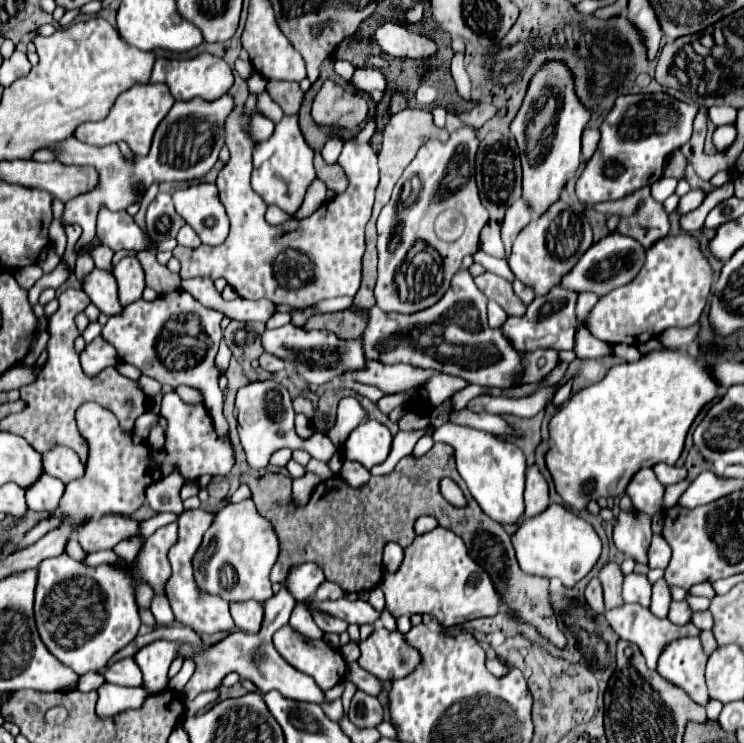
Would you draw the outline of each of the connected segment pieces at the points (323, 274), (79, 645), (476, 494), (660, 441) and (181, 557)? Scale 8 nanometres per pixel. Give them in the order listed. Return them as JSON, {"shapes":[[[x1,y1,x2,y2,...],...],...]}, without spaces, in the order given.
{"shapes":[[[235,77,235,83,229,91,229,95,235,99,233,113,227,117,225,123,225,143,229,147,229,161,221,169,217,177,217,189,219,189,219,199,229,213,231,229,227,239,217,245,199,245,197,249,189,247,175,247,173,257,181,261,181,277,191,279,191,277,207,277,211,281,215,279,225,279,239,297,243,299,269,299,271,303,289,303,293,307,309,307,317,301,323,299,333,299,333,297,343,297,349,295,353,297,359,289,361,281,361,257,365,251,365,223,371,217,371,207,375,199,375,187,379,183,379,169,377,169,377,155,371,149,369,143,355,143,355,139,347,139,343,145,343,151,339,155,339,165,345,169,349,177,349,187,345,193,339,193,335,199,325,201,311,217,307,219,291,219,281,225,267,225,263,215,267,211,267,203,261,199,259,193,253,191,251,187,251,171,253,171,253,145,255,141,249,139,249,135,243,131,243,125,249,121,249,115,241,115,243,111,243,79]],[[67,553,41,561,37,591,35,591,35,621,43,643,63,665,71,667,77,675,83,675,87,671,97,671,97,673,103,671,109,659,127,643,131,643,141,627,131,567,127,565,123,569,111,565,89,567,85,563,71,559]],[[443,423,433,433,435,441,449,443,455,451,457,471,463,477,471,497,479,503,479,507,497,523,515,523,523,517,523,489,525,489,525,455,523,451,493,433,463,427,457,423]],[[703,343,697,353,679,349,655,349,645,353,639,361,611,367,611,371,607,371,599,383,575,393,565,403,565,407,557,411,549,423,551,449,545,459,547,469,555,481,555,489,569,507,583,511,589,499,623,495,631,475,635,475,635,471,641,467,653,467,659,461,675,465,683,451,685,435,691,423,699,411,721,391,721,385,715,381,715,377,711,377,709,361,709,357,717,351,719,347,715,343]],[[195,509,195,511,183,511,183,515,179,517,177,525,179,525,179,539,177,543,171,547,169,551,169,563,171,563,171,579,167,579,167,587,165,587,165,595,169,599,171,611,175,615,177,621,181,621,183,625,191,627,197,633,217,633,217,631,231,631,235,627,235,623,231,621,231,613,229,613,229,603,219,599,219,595,211,595,205,593,203,589,197,587,195,577,193,577,193,565,191,559,195,555,195,551,201,545,203,533,209,529,211,521,215,515,203,511,203,509]]]}

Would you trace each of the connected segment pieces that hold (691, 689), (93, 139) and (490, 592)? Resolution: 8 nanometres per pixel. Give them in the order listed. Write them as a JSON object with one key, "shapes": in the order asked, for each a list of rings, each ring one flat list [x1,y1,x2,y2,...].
{"shapes":[[[683,637,667,643,659,655,657,671,671,683,685,689,693,701,705,705,709,699,705,685,707,657,697,637]],[[135,85,129,91,123,91,123,95,119,95,119,99,113,103,113,107,105,119,79,125,75,129,73,137,87,145,95,145,95,147,125,141,135,155,143,157,149,153,153,133,155,133,157,125,161,123,161,119,169,113,173,103,175,103,173,95,163,85]],[[443,527,419,535,405,549,405,559,399,571,385,575,379,587,385,593,385,609,393,617,429,613,437,617,443,627,497,615,501,607,499,593,495,591,487,571,483,571,483,567,469,557,463,539]]]}

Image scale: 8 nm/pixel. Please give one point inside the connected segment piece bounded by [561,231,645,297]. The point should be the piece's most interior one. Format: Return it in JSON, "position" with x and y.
{"position":[615,260]}

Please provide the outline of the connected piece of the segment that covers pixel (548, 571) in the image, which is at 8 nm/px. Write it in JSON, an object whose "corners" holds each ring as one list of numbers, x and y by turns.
{"corners":[[551,503,539,517,525,517,511,535,511,543,515,547,519,567,525,573,557,577,567,587,573,587,579,579,583,579,601,555,601,539,597,537,595,529,559,503]]}

